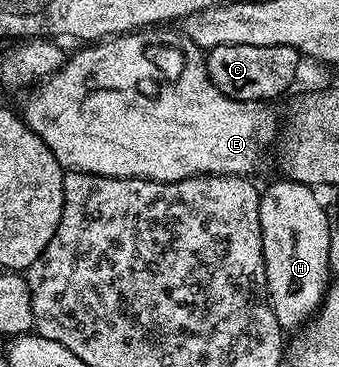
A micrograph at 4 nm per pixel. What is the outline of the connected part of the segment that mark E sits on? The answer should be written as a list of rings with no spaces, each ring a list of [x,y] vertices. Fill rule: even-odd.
[[[146,26],[140,30],[134,30],[132,32],[127,32],[119,36],[110,36],[106,39],[99,40],[96,42],[86,43],[84,46],[78,47],[81,48],[77,53],[70,55],[66,59],[65,63],[62,64],[61,69],[57,72],[54,72],[52,76],[48,77],[36,89],[37,93],[30,98],[29,101],[25,104],[25,112],[23,111],[23,119],[25,125],[31,129],[35,134],[39,134],[39,138],[43,138],[43,142],[51,150],[51,154],[55,154],[55,158],[61,163],[62,168],[66,170],[72,170],[74,172],[90,172],[96,176],[114,176],[115,178],[139,178],[140,180],[158,180],[164,184],[170,184],[176,180],[186,180],[192,176],[244,176],[248,177],[249,172],[253,172],[257,168],[257,163],[261,160],[261,147],[264,144],[267,144],[271,140],[271,136],[279,130],[279,116],[276,116],[272,112],[270,105],[268,103],[259,101],[259,100],[236,100],[231,98],[227,94],[223,94],[223,90],[219,90],[213,85],[209,80],[209,75],[207,74],[207,66],[205,65],[205,52],[199,46],[195,46],[195,42],[191,42],[180,30],[174,30],[173,32],[169,26]]]

